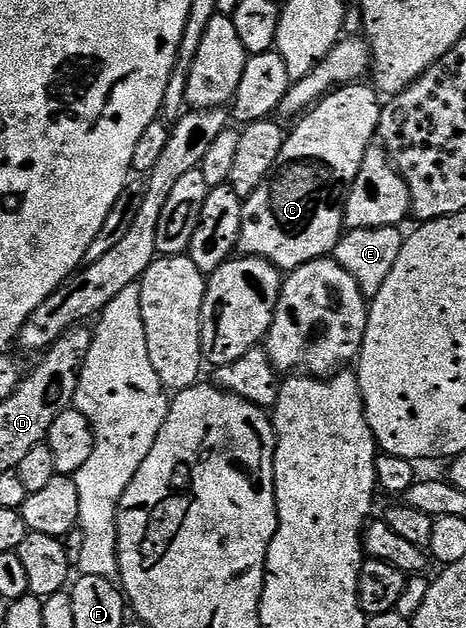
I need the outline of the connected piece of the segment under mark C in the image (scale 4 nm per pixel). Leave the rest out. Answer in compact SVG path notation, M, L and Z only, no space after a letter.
M356 83L340 85L298 118L299 126L284 136L274 171L265 183L261 183L261 187L257 187L257 191L253 191L253 195L244 200L238 247L240 254L260 257L280 271L300 269L305 263L334 254L339 238L345 232L343 202L347 200L353 179L357 179L357 171L361 171L365 151L376 140L380 108L380 94L370 84Z

